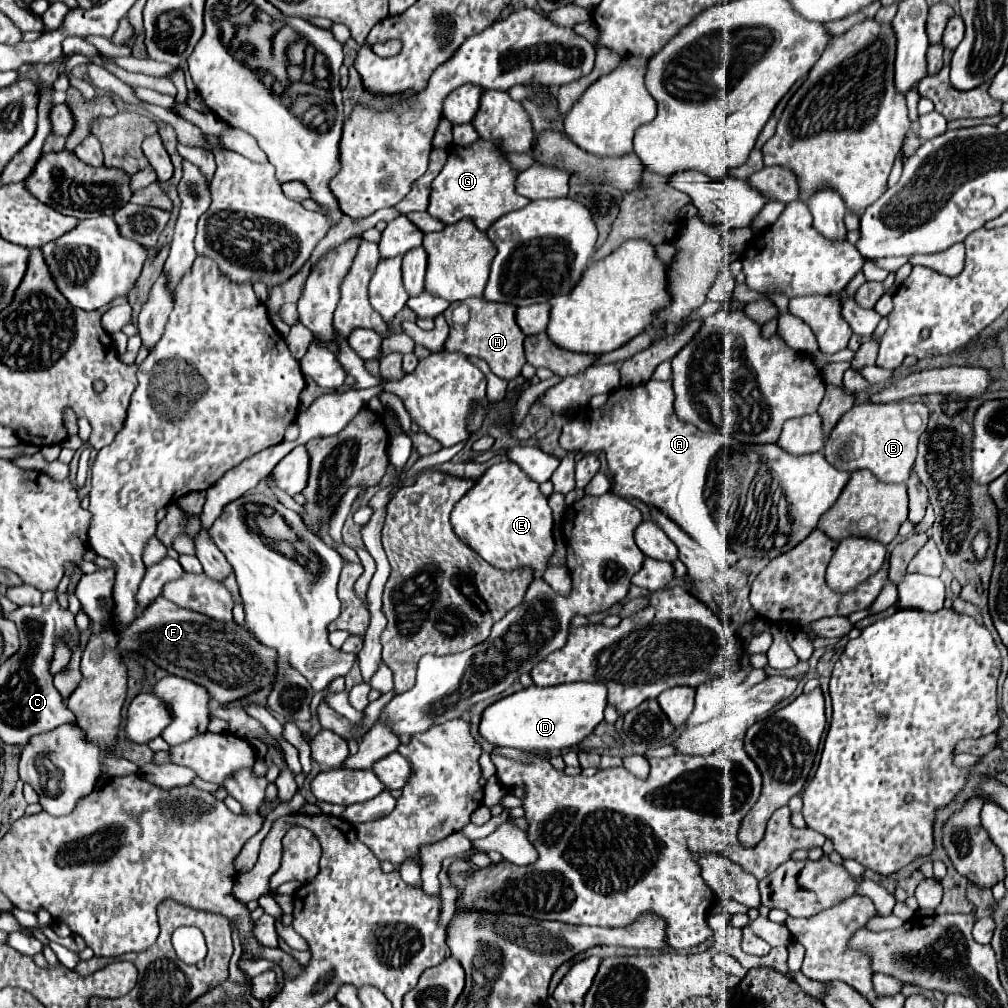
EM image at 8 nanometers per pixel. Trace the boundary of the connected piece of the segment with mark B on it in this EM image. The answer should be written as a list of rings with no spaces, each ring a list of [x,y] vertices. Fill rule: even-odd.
[[[923,402],[855,404],[845,416],[839,418],[837,426],[831,430],[825,442],[825,456],[839,470],[855,472],[867,468],[883,482],[907,482],[915,464],[919,436],[927,430],[927,420],[929,420],[929,410]],[[841,436],[861,436],[865,440],[863,456],[855,460],[843,460],[835,446],[835,440],[841,440]]]

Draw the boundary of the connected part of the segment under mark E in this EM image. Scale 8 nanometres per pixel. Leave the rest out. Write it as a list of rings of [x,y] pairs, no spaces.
[[[509,460],[493,464],[481,478],[475,480],[475,486],[455,504],[455,510],[451,514],[451,524],[453,524],[455,534],[471,550],[475,550],[491,566],[501,568],[501,570],[531,566],[531,568],[535,568],[535,578],[541,578],[543,570],[545,570],[545,562],[555,552],[553,516],[551,516],[547,498],[541,494],[539,484],[535,480],[531,480],[515,462],[509,462]]]

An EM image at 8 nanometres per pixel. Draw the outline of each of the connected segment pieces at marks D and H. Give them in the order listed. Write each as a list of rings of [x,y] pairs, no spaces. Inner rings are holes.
[[[599,682],[559,684],[551,688],[529,686],[507,698],[491,704],[481,718],[479,732],[485,740],[497,746],[511,746],[517,750],[563,750],[585,740],[599,722],[607,706],[607,688]]]
[[[467,298],[465,304],[469,304],[469,308],[471,308],[471,316],[469,316],[469,322],[465,326],[457,326],[451,320],[451,310],[455,308],[455,304],[451,304],[445,310],[445,318],[447,318],[447,324],[451,328],[449,338],[445,340],[445,350],[483,358],[489,364],[491,372],[495,372],[503,380],[513,380],[515,376],[519,376],[521,368],[525,364],[525,356],[523,356],[525,334],[519,330],[517,322],[515,322],[517,308],[513,304],[489,302],[485,298]]]

